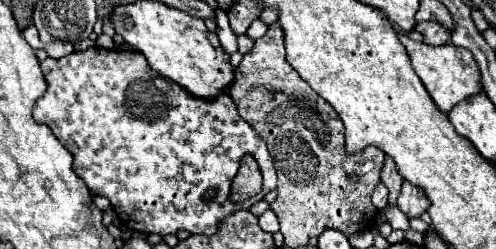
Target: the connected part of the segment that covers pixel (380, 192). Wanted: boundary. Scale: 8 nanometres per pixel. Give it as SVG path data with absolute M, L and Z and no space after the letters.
M383 182L379 186L375 186L375 192L373 192L373 204L375 204L375 208L383 210L383 206L389 204L387 196L389 196L389 190L383 186Z

